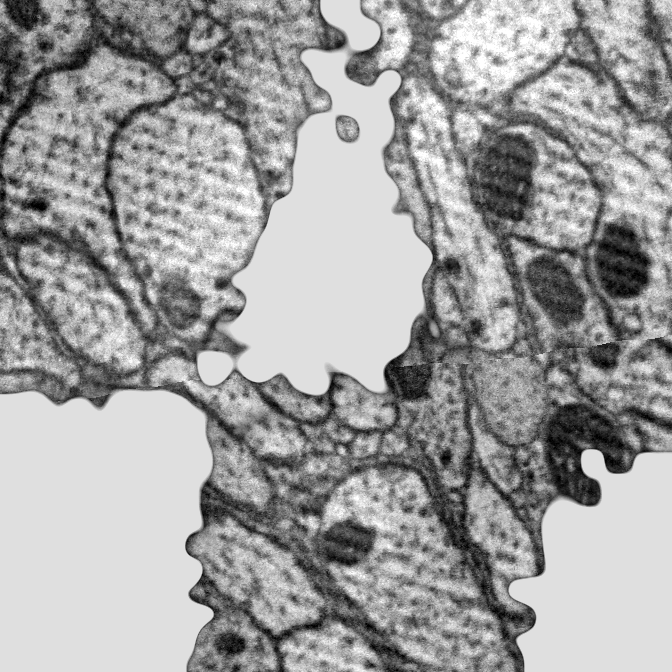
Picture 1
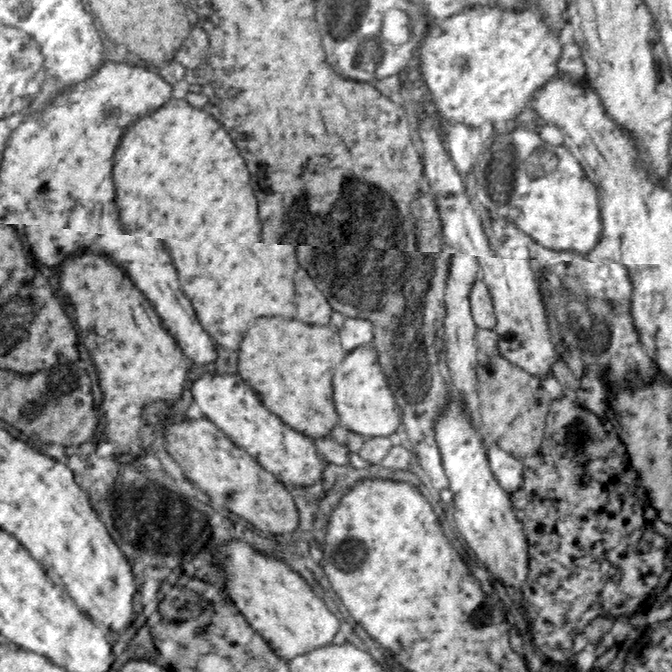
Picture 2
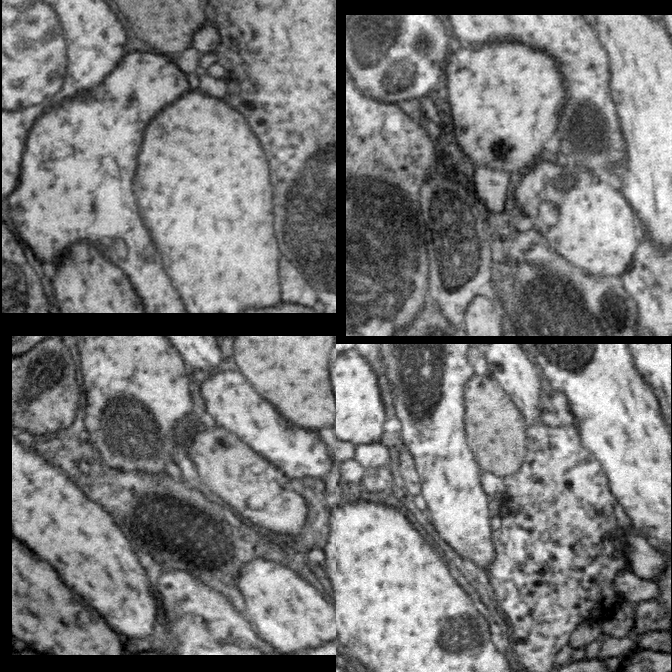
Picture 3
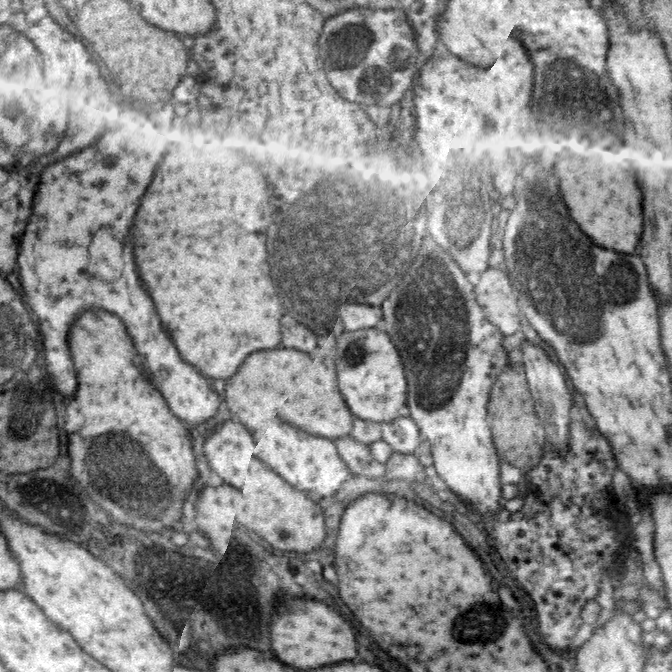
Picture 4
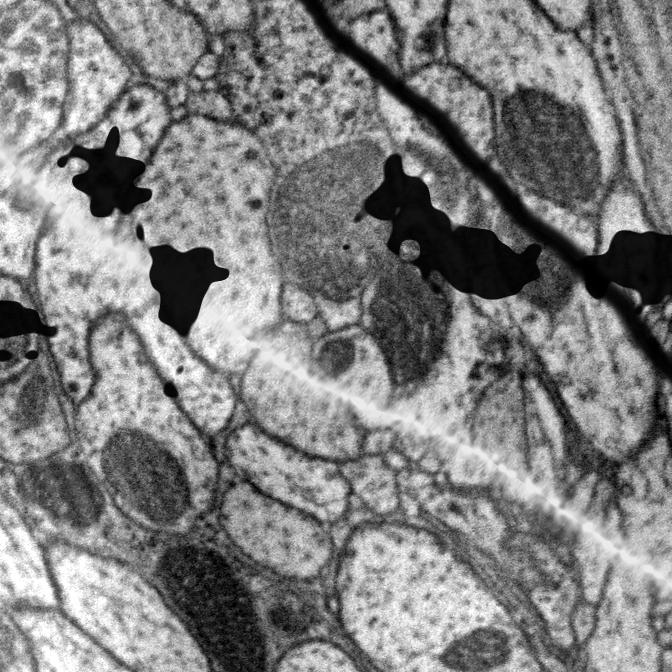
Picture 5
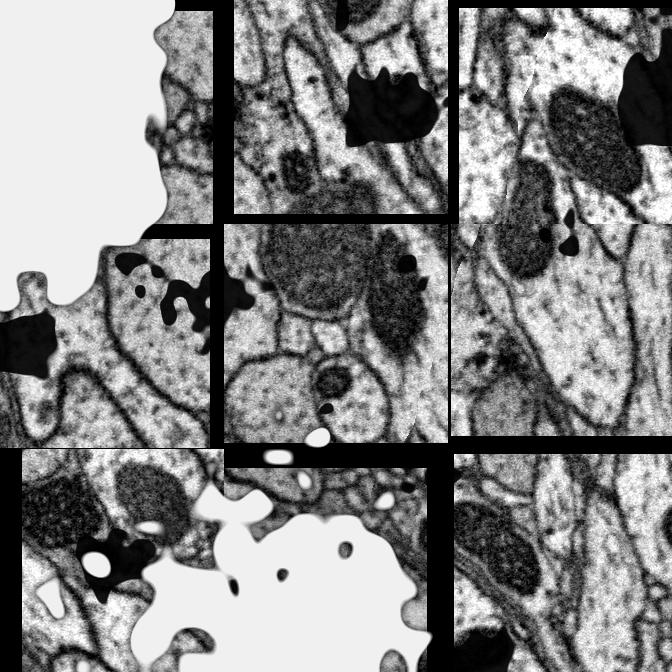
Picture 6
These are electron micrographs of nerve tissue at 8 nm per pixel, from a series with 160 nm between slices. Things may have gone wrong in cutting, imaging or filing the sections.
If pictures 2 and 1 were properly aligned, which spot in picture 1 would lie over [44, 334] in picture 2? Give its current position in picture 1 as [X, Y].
[11, 335]

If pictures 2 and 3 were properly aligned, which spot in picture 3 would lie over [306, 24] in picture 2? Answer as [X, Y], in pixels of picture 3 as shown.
[324, 1]

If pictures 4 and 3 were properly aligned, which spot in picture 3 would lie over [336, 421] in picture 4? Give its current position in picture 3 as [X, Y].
[329, 419]

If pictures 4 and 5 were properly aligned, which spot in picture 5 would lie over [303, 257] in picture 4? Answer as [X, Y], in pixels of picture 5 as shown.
[307, 220]

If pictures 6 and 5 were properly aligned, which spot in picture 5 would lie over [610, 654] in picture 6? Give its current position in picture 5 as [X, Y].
[620, 662]

